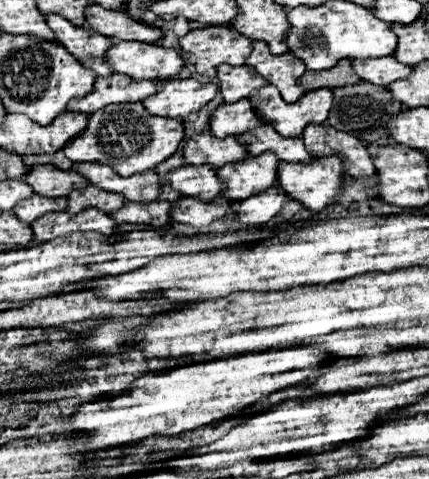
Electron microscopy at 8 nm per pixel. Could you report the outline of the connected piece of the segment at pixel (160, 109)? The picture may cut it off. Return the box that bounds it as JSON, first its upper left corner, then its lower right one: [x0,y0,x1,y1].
[143,79,217,119]

